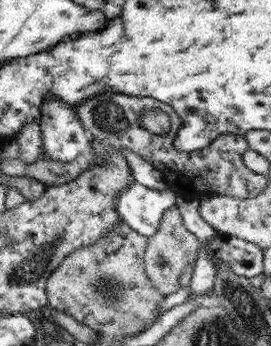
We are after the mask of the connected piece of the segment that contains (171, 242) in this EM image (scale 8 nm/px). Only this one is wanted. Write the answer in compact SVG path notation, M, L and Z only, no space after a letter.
M174 204L161 217L157 232L148 237L144 269L151 286L159 289L165 296L177 292L179 288L190 287L199 247L200 240L184 225L181 212Z

